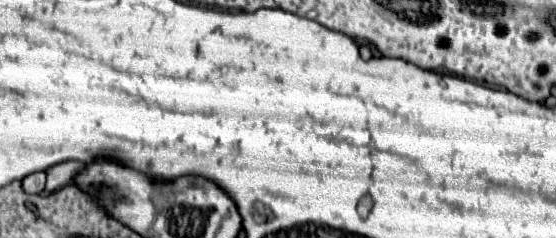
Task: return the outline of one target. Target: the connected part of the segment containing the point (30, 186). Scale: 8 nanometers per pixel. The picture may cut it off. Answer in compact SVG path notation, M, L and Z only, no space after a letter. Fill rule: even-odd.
M35 172L21 180L21 186L27 194L43 194L45 190L45 172Z

